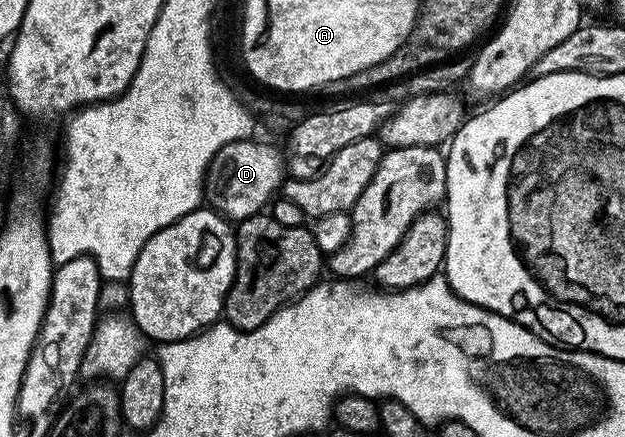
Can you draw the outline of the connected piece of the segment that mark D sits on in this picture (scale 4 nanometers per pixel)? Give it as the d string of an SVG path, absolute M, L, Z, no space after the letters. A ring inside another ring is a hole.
M257 140L227 143L214 155L209 170L205 172L204 200L208 208L233 223L240 223L262 212L274 200L287 177L287 161L282 150L280 153L275 146Z

